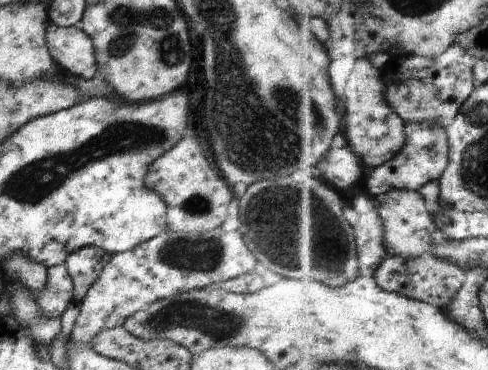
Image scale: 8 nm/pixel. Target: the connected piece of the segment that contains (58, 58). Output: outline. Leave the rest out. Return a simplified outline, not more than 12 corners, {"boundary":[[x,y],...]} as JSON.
{"boundary":[[50,24],[46,45],[62,71],[97,76],[93,41],[77,26]]}

